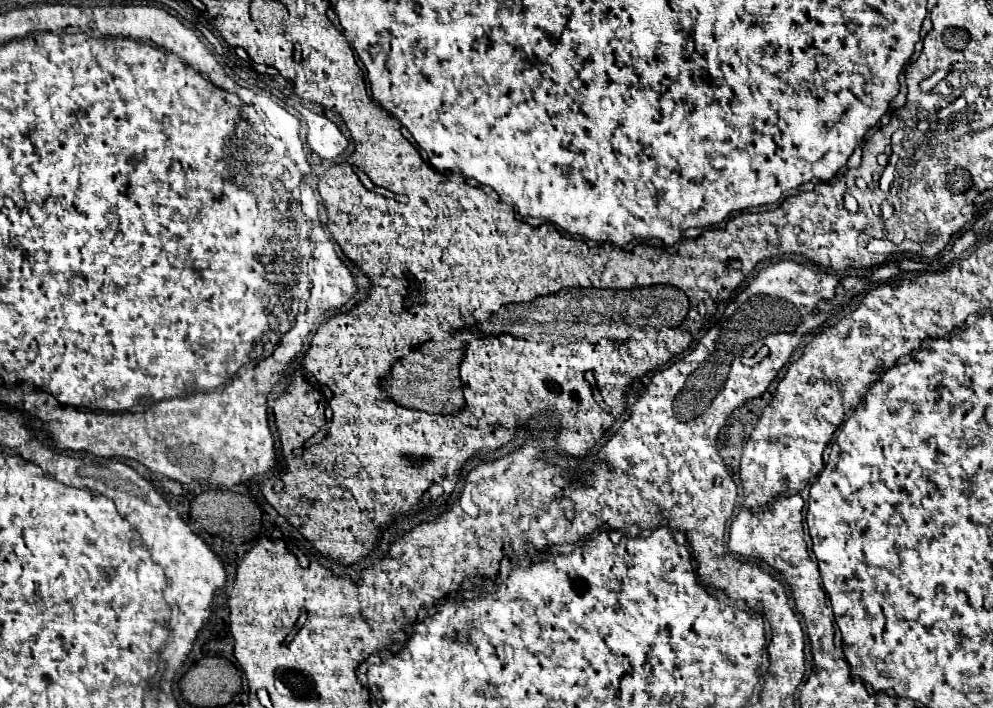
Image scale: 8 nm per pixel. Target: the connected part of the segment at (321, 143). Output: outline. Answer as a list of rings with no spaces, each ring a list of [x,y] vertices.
[[[302,109],[300,113],[308,123],[308,145],[314,153],[318,153],[322,159],[334,161],[346,151],[348,139],[330,119],[326,119],[324,115],[316,115],[308,109]]]

